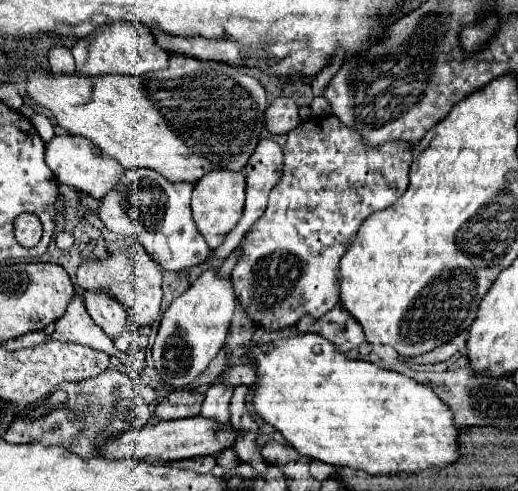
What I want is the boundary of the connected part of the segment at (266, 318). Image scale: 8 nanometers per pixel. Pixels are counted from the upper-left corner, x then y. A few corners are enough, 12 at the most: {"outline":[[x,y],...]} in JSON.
{"outline":[[335,114],[287,134],[231,272],[251,324],[339,302],[359,226],[407,190],[411,144]]}

